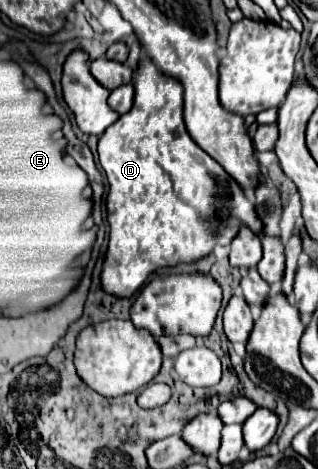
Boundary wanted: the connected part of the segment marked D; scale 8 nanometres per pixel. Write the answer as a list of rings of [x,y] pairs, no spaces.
[[[144,56],[140,60],[138,68],[134,70],[134,106],[132,106],[132,110],[122,114],[114,126],[106,128],[106,132],[100,136],[100,142],[98,142],[98,154],[100,154],[100,164],[102,164],[104,172],[106,172],[108,184],[110,184],[110,190],[108,190],[108,196],[106,196],[108,222],[110,222],[110,240],[108,240],[108,252],[106,252],[104,270],[102,270],[102,286],[104,286],[106,292],[116,294],[116,296],[132,296],[148,280],[148,274],[152,274],[160,266],[174,266],[178,262],[194,262],[194,260],[202,258],[204,254],[208,254],[216,244],[230,244],[232,238],[238,234],[238,230],[242,226],[246,226],[250,230],[256,230],[254,234],[258,234],[262,238],[262,220],[258,218],[252,202],[244,196],[240,186],[196,142],[192,142],[190,134],[186,132],[184,118],[182,118],[182,84],[178,80],[162,74],[148,56]]]

